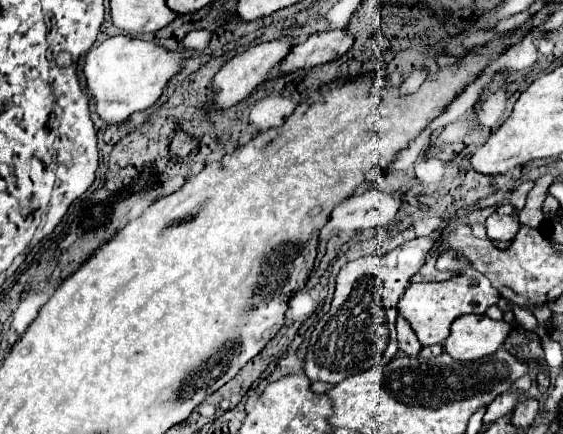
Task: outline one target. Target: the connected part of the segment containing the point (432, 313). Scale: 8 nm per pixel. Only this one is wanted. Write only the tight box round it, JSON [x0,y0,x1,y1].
[397,253,501,345]

